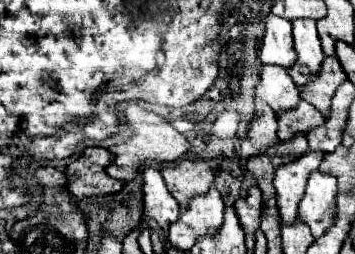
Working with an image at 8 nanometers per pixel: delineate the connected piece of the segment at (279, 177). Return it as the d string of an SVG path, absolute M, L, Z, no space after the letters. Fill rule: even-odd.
M308 151L298 161L282 165L276 171L274 187L278 191L280 217L282 217L282 221L286 221L286 225L296 221L296 217L298 217L298 203L304 197L306 177L310 177L310 173L320 167L322 155L324 153L320 153L320 151Z

